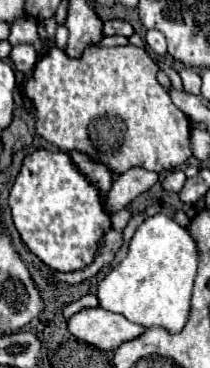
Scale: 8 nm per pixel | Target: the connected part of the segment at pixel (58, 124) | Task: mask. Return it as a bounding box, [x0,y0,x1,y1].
[26,43,192,179]

